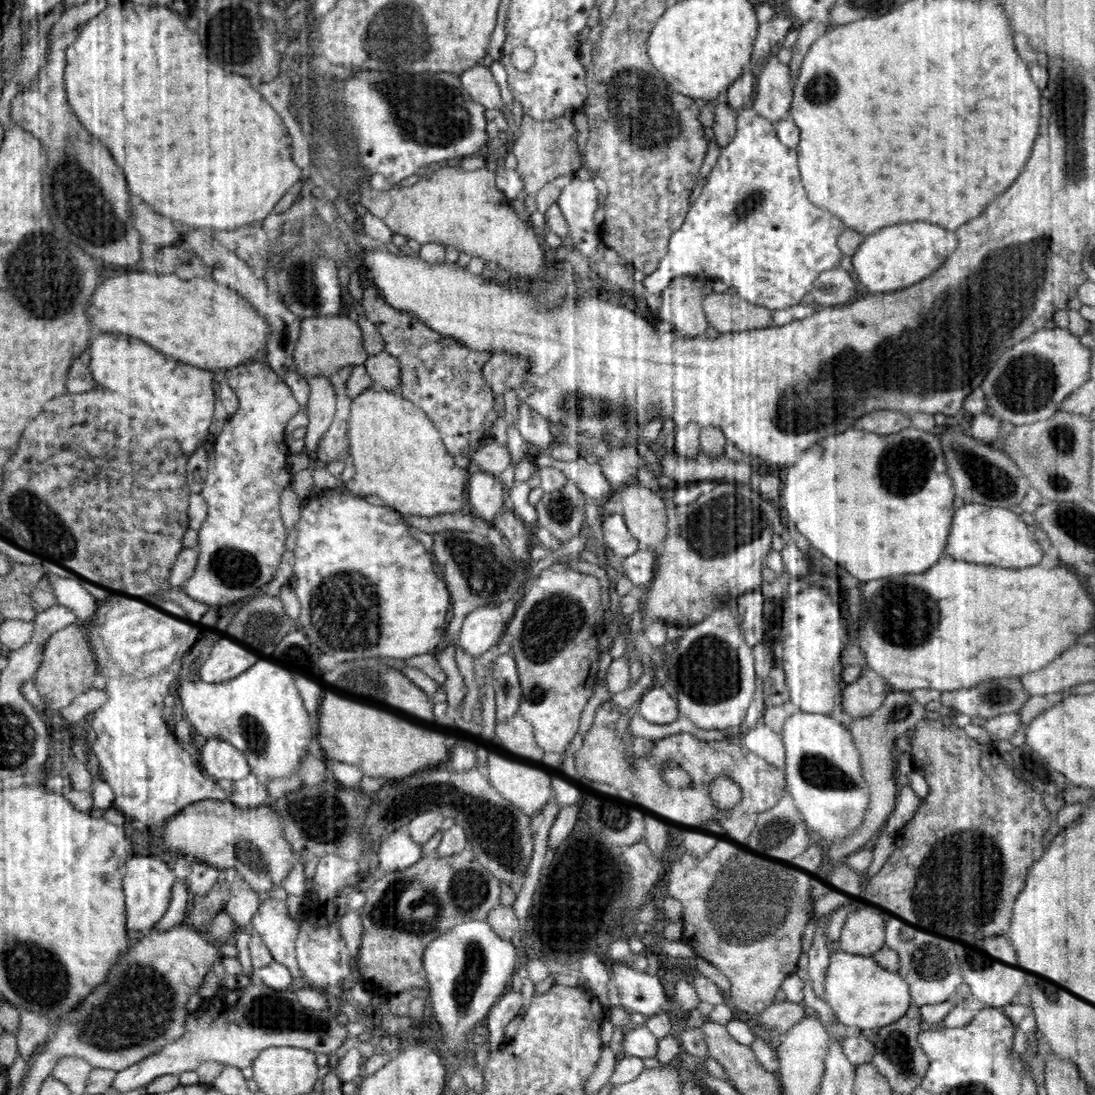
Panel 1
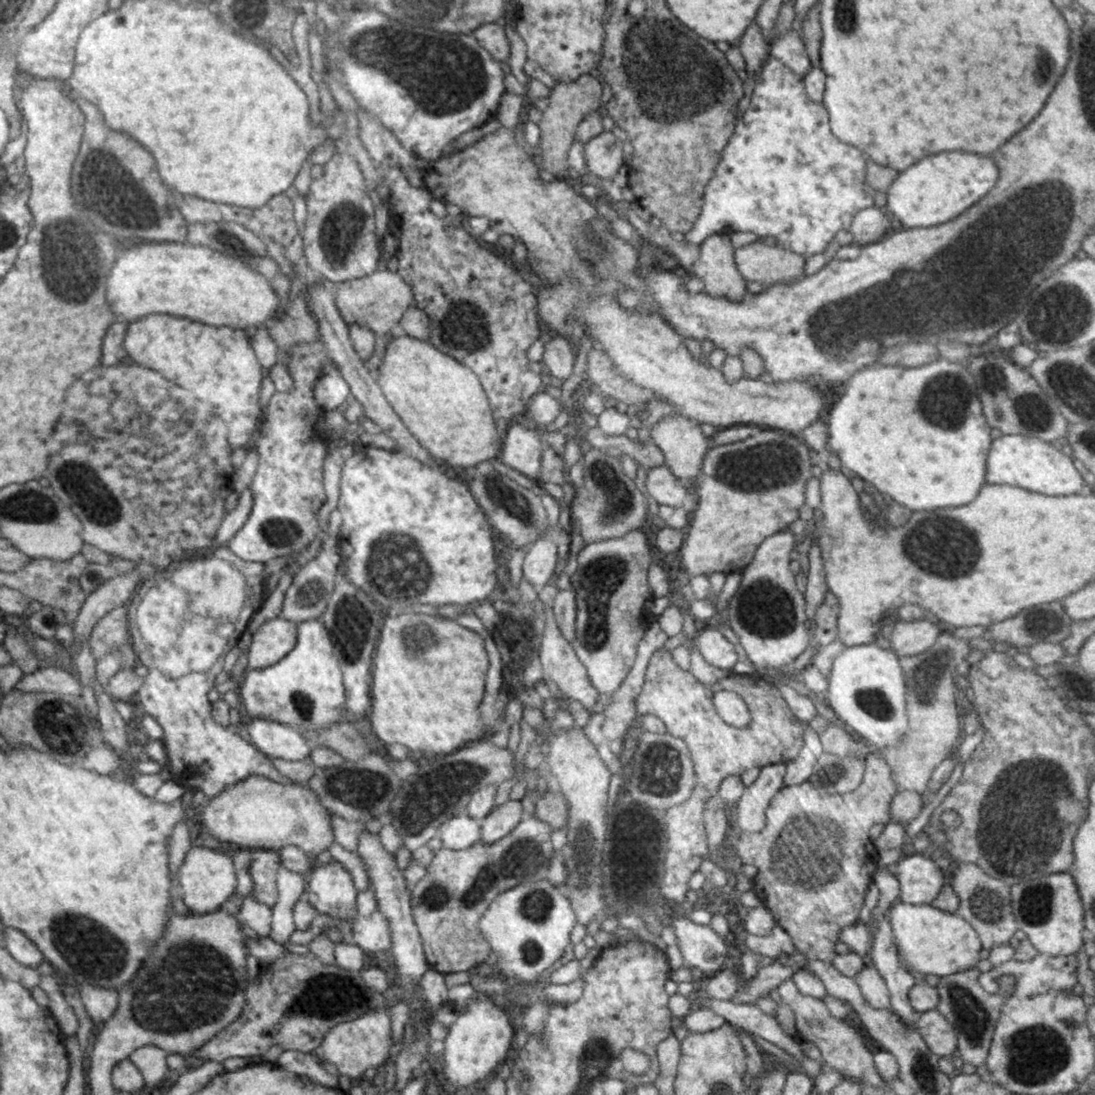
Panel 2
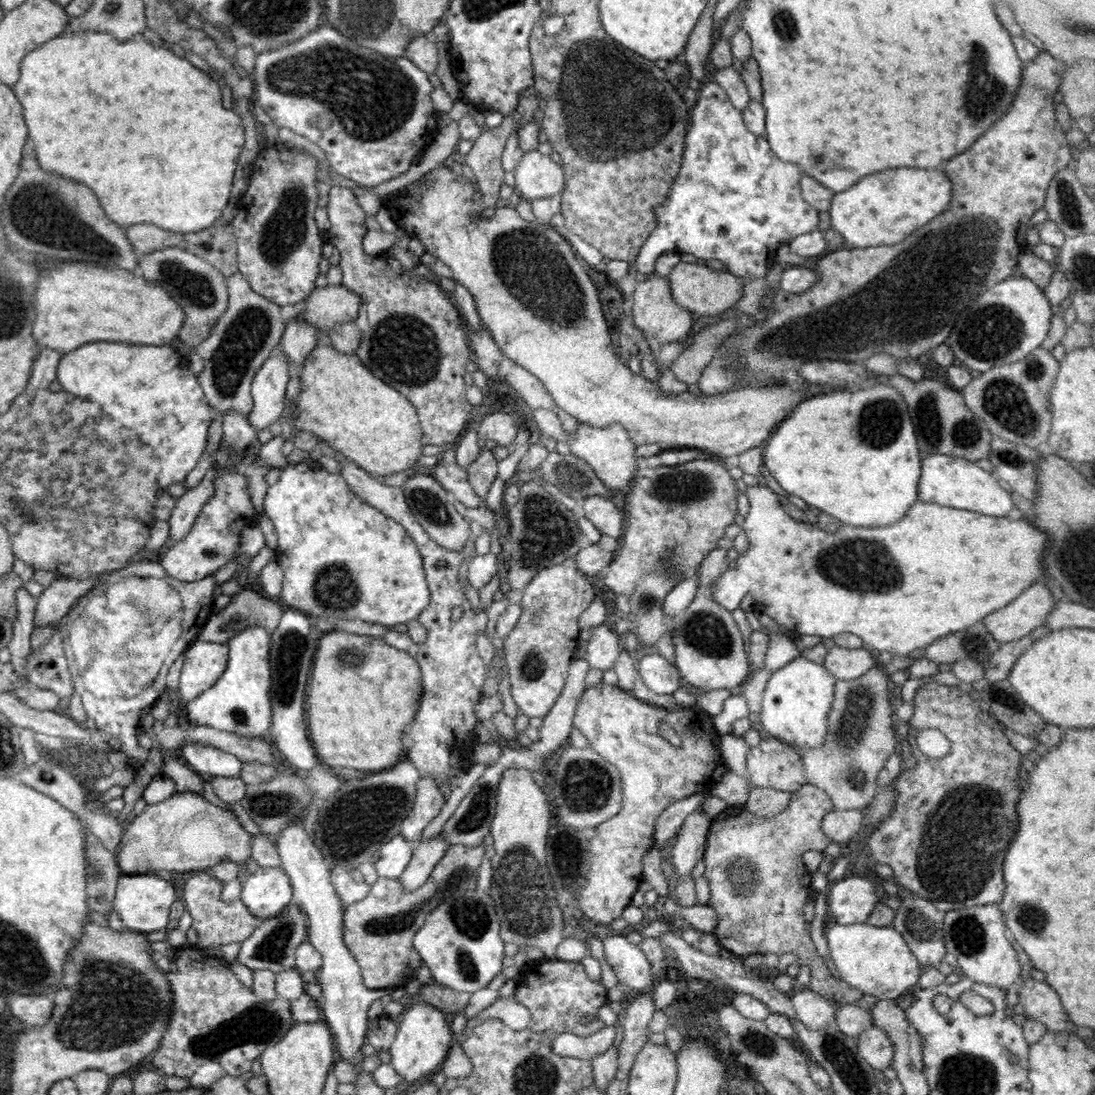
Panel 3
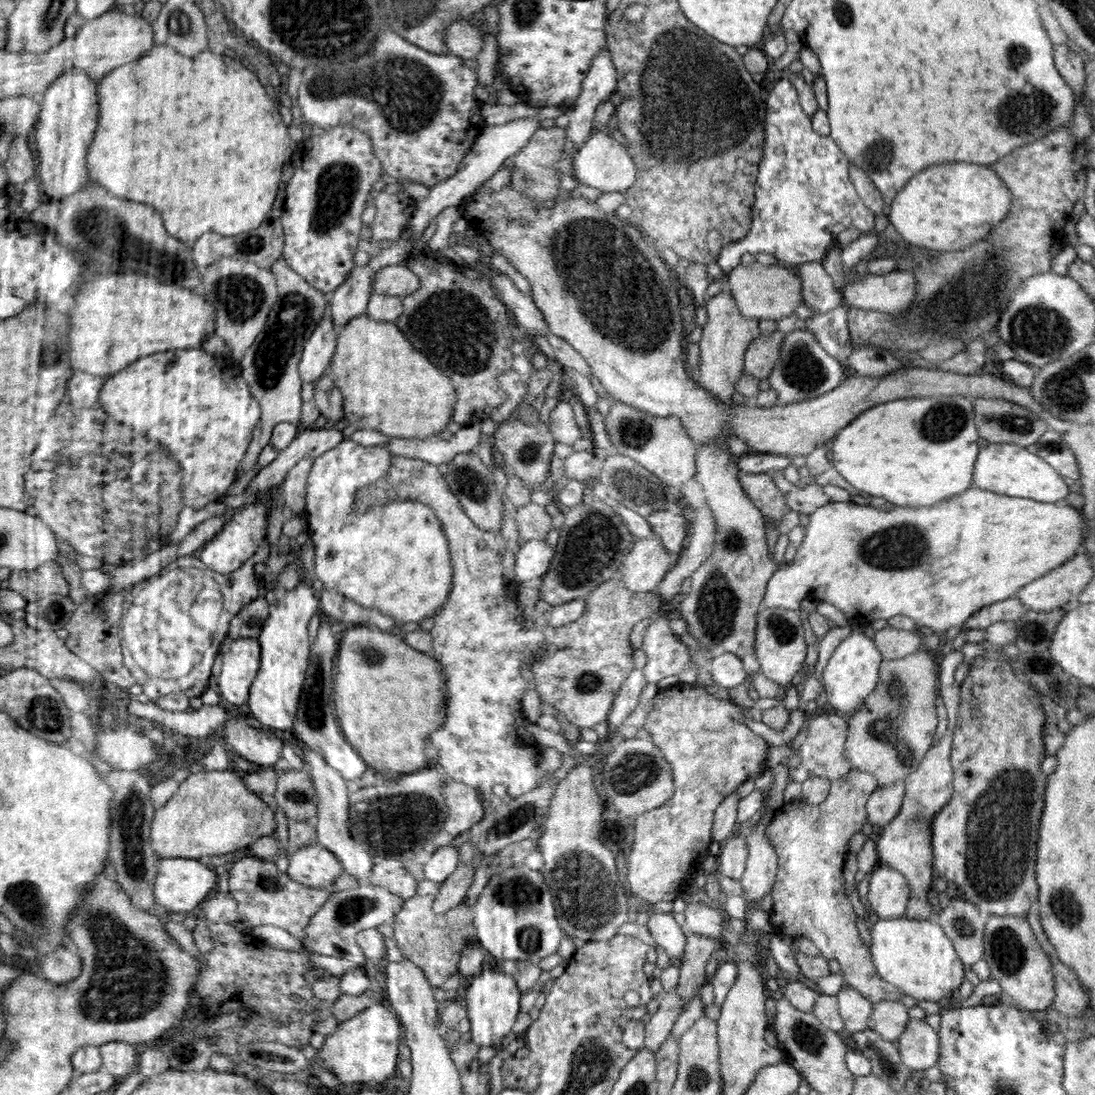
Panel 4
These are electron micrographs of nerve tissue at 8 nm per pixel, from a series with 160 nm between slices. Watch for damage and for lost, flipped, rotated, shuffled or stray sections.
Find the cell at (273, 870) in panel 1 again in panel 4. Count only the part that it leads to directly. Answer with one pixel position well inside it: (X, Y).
(215, 812)

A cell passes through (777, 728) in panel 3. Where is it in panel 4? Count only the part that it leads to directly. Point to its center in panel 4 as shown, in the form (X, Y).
(851, 674)

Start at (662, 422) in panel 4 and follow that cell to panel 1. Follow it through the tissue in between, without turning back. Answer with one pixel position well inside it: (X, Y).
(646, 515)

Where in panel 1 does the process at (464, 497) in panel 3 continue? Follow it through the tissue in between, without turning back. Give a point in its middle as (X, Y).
(486, 496)

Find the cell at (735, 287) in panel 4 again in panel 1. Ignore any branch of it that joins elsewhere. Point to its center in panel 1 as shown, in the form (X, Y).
(725, 313)

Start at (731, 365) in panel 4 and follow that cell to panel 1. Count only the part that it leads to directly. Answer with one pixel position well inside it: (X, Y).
(683, 301)

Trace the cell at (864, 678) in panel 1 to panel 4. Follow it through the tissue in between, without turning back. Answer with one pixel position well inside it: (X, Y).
(892, 644)

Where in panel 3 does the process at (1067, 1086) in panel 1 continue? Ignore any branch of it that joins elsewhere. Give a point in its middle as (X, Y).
(1039, 1001)

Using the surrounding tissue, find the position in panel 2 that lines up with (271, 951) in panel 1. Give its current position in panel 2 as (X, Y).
(334, 929)

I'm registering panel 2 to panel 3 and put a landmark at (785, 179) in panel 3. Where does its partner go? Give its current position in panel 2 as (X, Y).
(847, 156)

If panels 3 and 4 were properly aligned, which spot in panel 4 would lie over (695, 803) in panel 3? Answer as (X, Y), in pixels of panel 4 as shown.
(754, 790)

